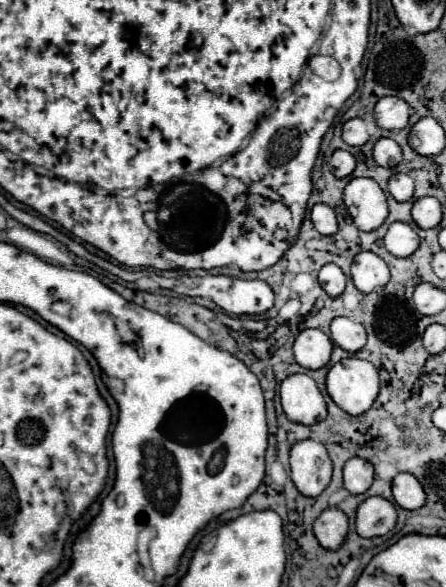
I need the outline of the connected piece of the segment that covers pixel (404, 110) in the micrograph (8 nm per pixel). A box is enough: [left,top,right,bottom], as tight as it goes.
[375,95,409,129]

